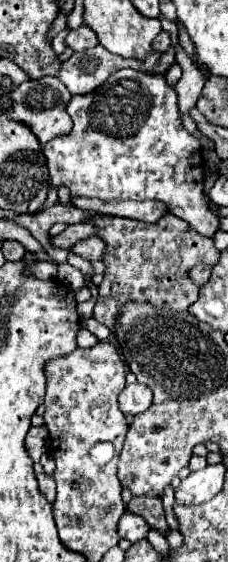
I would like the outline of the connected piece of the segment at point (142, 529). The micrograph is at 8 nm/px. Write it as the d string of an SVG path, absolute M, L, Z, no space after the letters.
M129 511L123 513L123 517L119 519L119 525L117 525L119 537L121 539L129 539L131 543L135 543L139 539L145 539L147 531L149 531L149 525L143 521L143 517L131 515Z

